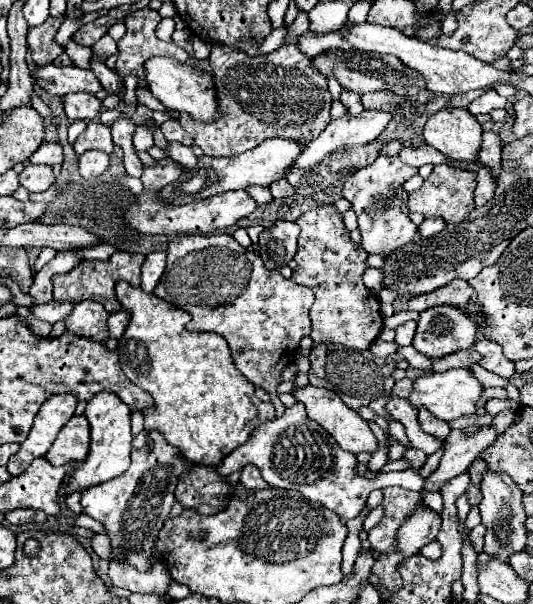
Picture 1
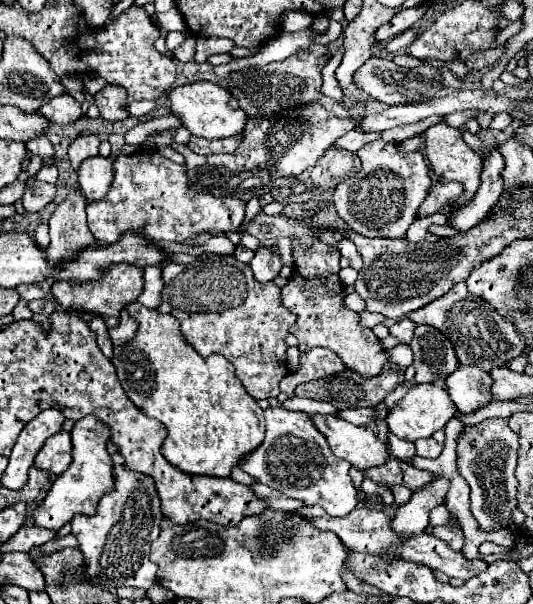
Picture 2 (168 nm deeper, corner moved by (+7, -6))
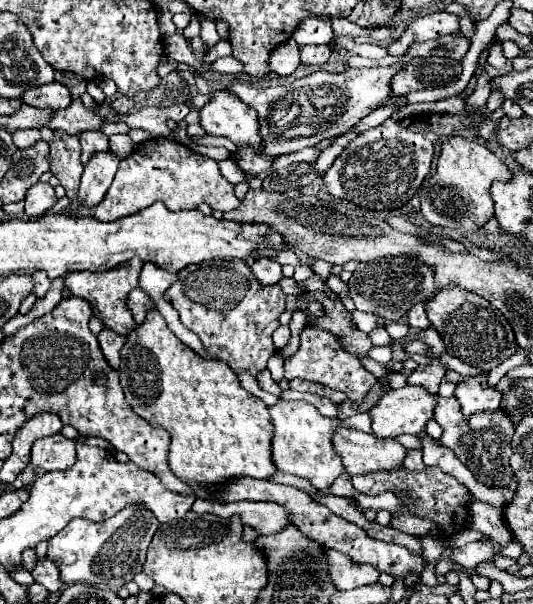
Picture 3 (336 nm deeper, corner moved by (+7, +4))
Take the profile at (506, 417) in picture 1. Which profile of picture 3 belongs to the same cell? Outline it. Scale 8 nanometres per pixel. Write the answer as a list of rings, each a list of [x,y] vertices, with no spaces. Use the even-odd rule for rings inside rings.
[[[438,394],[434,420],[444,428],[444,436],[440,438],[440,442],[446,448],[450,448],[460,458],[460,462],[464,462],[474,472],[474,476],[482,484],[486,484],[486,486],[508,486],[510,484],[510,480],[512,480],[510,440],[514,434],[514,424],[508,420],[504,410],[480,412],[480,414],[474,414],[466,422],[462,412],[460,412],[458,400],[456,398],[444,398]]]

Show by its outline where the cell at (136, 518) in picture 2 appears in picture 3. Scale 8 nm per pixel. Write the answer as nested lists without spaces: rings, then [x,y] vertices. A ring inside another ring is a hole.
[[[130,504],[106,522],[94,524],[84,518],[74,518],[48,542],[48,558],[58,564],[66,584],[86,582],[104,588],[122,588],[142,572],[146,548],[158,530],[158,520],[142,504]]]

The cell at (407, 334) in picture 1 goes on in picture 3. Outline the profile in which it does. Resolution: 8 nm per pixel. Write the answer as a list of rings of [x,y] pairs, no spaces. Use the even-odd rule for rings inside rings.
[[[420,302],[420,304],[414,304],[408,312],[408,322],[410,326],[414,328],[428,328],[430,322],[428,322],[428,316],[426,316],[426,302]]]

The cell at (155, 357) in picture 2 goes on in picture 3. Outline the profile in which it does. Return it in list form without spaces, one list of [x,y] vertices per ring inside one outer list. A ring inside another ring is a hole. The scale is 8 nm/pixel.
[[[150,310],[146,320],[130,336],[126,336],[126,344],[120,354],[122,364],[118,374],[128,406],[140,418],[148,420],[152,426],[164,428],[170,434],[170,470],[194,488],[196,498],[210,498],[210,490],[242,476],[270,480],[276,474],[276,466],[272,462],[274,428],[266,404],[240,386],[228,364],[222,360],[204,360],[182,344],[170,332],[158,310]]]

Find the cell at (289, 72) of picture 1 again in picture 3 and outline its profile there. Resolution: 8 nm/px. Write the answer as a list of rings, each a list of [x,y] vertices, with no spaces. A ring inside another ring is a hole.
[[[324,44],[324,46],[306,46],[306,48],[300,48],[300,58],[306,66],[322,66],[328,58],[330,58],[330,46]]]

